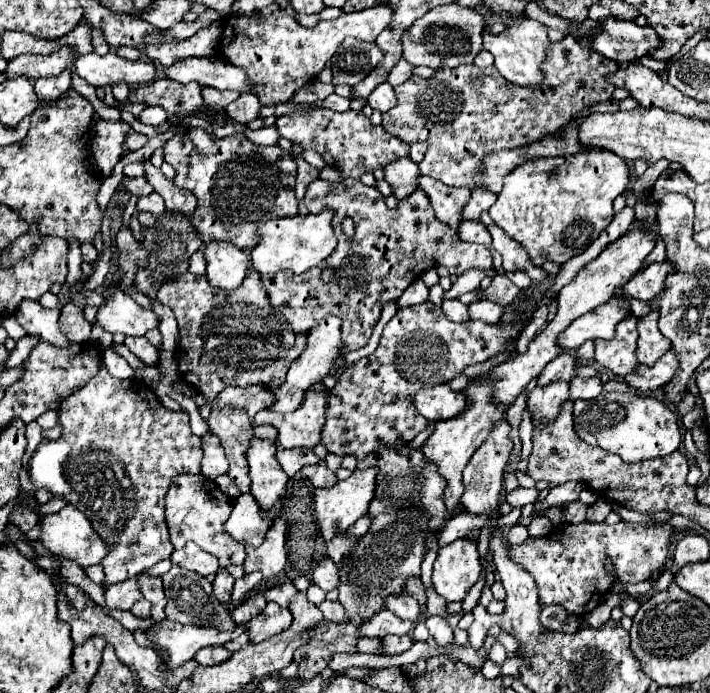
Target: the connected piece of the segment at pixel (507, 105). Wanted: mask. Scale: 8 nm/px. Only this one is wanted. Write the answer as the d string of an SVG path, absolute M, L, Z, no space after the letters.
M565 36L559 42L551 42L549 54L545 54L545 64L541 64L541 72L545 74L545 82L541 86L525 88L525 86L513 86L513 82L505 82L501 74L497 74L495 66L477 68L477 66L459 66L459 68L437 68L431 78L419 78L411 76L405 84L395 88L397 94L397 106L383 114L381 126L405 140L405 142L427 142L427 154L421 160L419 168L423 176L437 178L439 182L445 182L447 186L465 186L473 188L483 180L483 166L481 158L489 152L505 150L505 148L519 148L525 144L531 144L535 140L541 140L545 134L551 134L571 122L581 110L605 102L611 98L615 86L605 80L605 76L619 70L619 64L601 58L591 46L589 38L577 38L577 36Z

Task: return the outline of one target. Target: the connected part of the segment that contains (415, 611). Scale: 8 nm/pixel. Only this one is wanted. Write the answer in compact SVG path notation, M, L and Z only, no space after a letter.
M403 594L403 596L397 596L397 598L387 598L387 610L393 610L399 618L411 620L411 622L415 622L421 614L421 606L409 594Z

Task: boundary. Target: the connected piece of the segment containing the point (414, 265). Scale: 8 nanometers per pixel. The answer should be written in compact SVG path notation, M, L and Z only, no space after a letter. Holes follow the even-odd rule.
M345 178L339 182L329 180L315 180L305 194L305 206L311 214L319 214L321 210L331 208L333 218L337 220L337 250L305 274L291 274L291 272L277 272L273 276L261 276L261 283L265 286L271 304L287 318L295 332L309 332L323 316L339 316L343 320L343 340L345 352L363 348L379 322L381 308L389 300L397 300L403 290L419 278L425 270L435 266L445 266L451 274L461 276L469 268L477 270L491 270L491 254L485 246L479 244L465 244L457 238L457 234L443 222L437 220L433 206L429 206L429 198L423 190L415 190L409 198L401 200L397 208L387 208L381 192L377 188L365 186L361 180ZM351 216L355 222L355 234L349 240L341 232L341 220ZM325 268L333 268L337 272L357 274L367 272L365 280L361 278L339 278L337 282L325 284L321 280L321 272Z

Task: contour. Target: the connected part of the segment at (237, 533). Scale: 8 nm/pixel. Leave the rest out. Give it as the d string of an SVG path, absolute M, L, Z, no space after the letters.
M241 494L235 502L233 502L233 512L229 516L229 522L225 524L225 530L239 542L247 544L247 546L261 546L271 520L277 518L279 510L283 506L283 496L281 502L277 502L277 506L273 506L273 510L263 512L261 506L257 506L253 494Z

